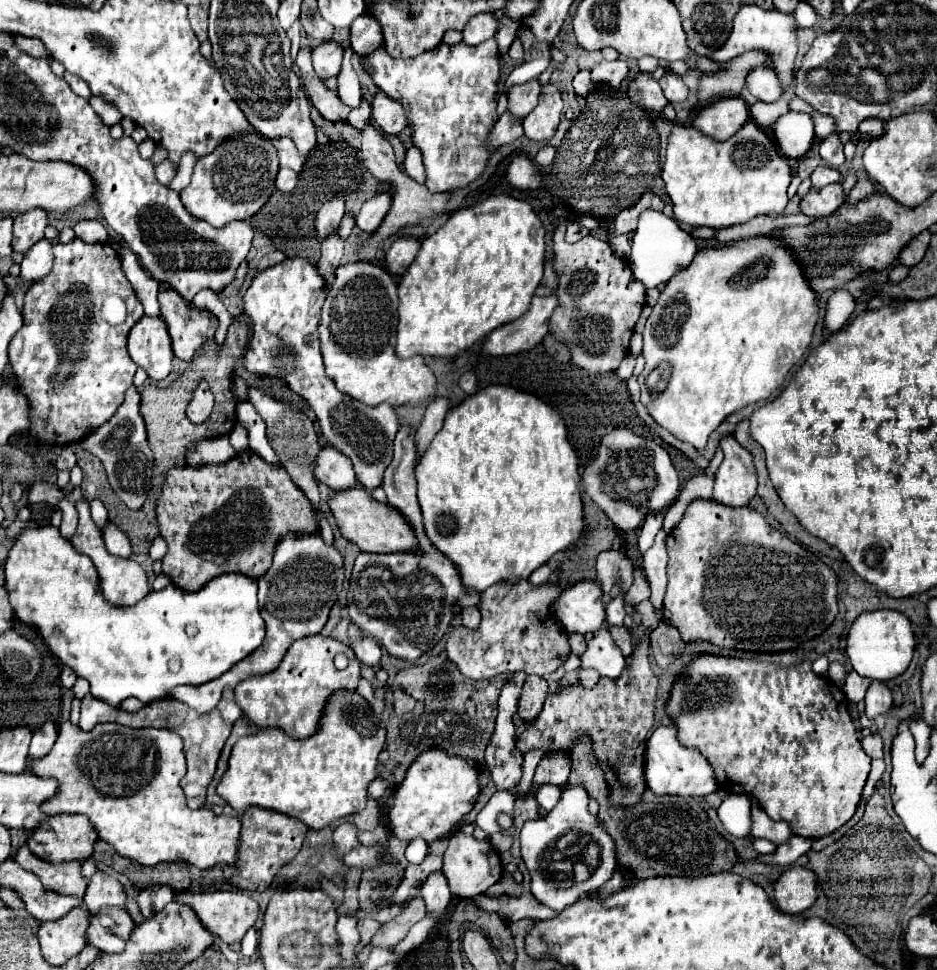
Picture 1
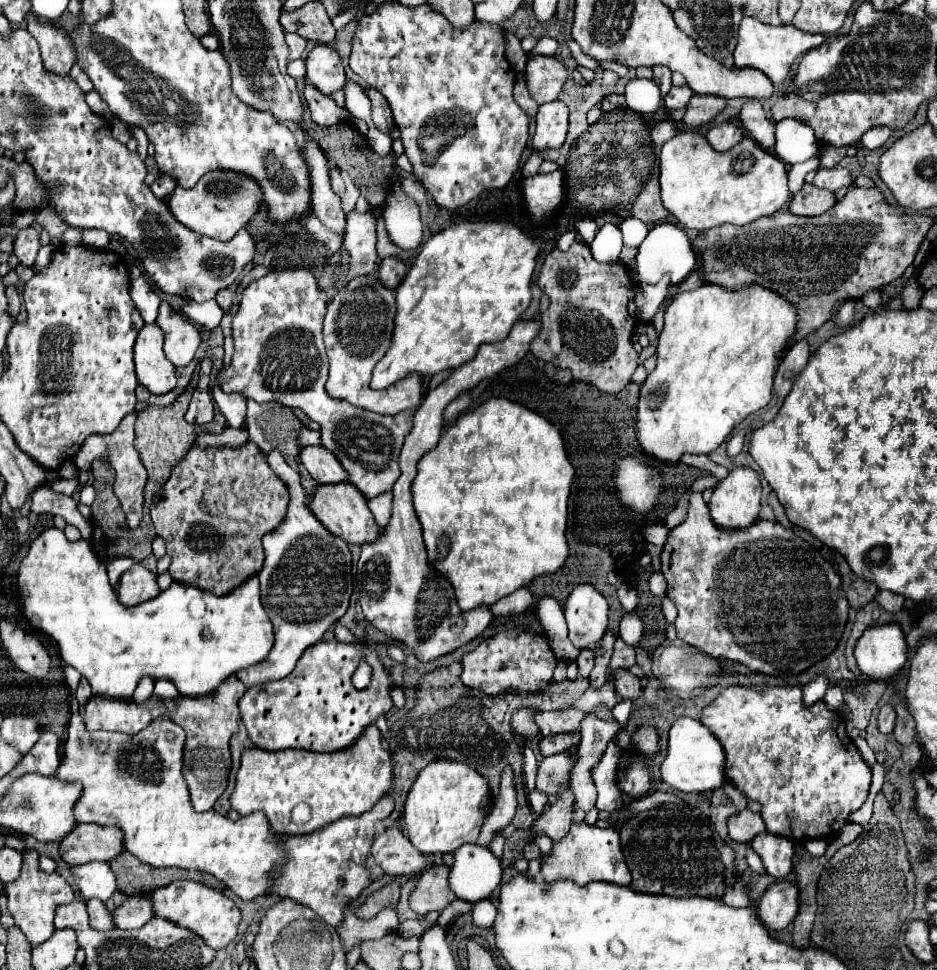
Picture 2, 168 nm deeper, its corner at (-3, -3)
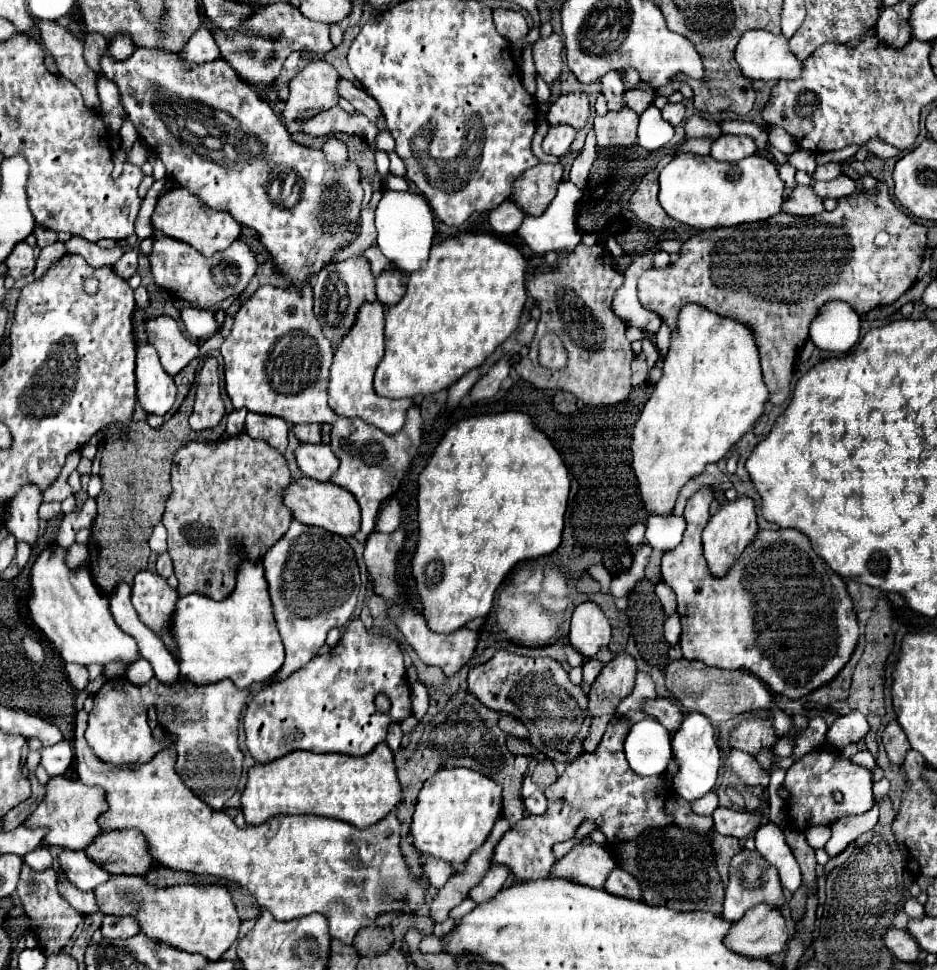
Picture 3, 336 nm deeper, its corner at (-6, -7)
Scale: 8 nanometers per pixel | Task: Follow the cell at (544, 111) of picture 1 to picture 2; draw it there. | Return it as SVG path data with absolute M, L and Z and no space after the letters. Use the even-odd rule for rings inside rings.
M556 99L540 105L536 115L536 133L532 137L534 149L558 149L568 131L568 107Z

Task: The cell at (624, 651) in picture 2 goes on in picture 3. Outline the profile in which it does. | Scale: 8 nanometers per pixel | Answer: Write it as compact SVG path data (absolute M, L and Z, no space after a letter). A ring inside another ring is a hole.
M619 653L611 663L607 663L601 675L595 679L589 691L589 711L593 713L591 731L585 739L585 751L595 751L605 727L617 715L617 705L631 695L635 687L637 665L635 659L627 653Z

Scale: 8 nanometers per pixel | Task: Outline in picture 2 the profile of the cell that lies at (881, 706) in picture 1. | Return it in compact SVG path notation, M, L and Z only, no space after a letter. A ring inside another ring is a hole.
M884 705L880 709L880 715L878 715L878 727L882 733L892 733L894 729L894 719L896 719L896 713L894 713L894 707L892 705Z

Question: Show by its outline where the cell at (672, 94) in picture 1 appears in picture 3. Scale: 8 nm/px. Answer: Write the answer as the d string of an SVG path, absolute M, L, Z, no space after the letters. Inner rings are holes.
M667 103L661 109L661 113L663 113L663 119L665 121L669 121L673 127L677 127L683 121L683 117L685 117L685 107L683 107L683 103L675 103L675 105Z

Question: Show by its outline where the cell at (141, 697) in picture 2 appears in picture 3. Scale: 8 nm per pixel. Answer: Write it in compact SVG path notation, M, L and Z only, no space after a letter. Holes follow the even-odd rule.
M137 659L127 667L127 675L125 675L133 685L145 685L153 679L153 671L151 665L147 663L147 659Z

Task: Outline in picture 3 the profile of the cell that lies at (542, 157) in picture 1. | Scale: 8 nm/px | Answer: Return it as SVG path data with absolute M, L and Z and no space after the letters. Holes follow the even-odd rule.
M539 163L517 177L511 199L527 215L541 215L555 197L559 181L563 181L563 167L559 163Z

